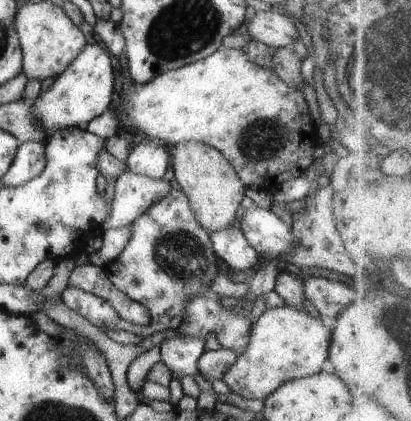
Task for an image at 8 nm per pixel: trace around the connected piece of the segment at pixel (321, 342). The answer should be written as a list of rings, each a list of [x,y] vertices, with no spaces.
[[[285,304],[270,308],[253,323],[249,344],[237,355],[236,363],[224,375],[231,391],[246,399],[267,398],[279,385],[320,373],[328,368],[332,321],[314,317],[304,308]]]

